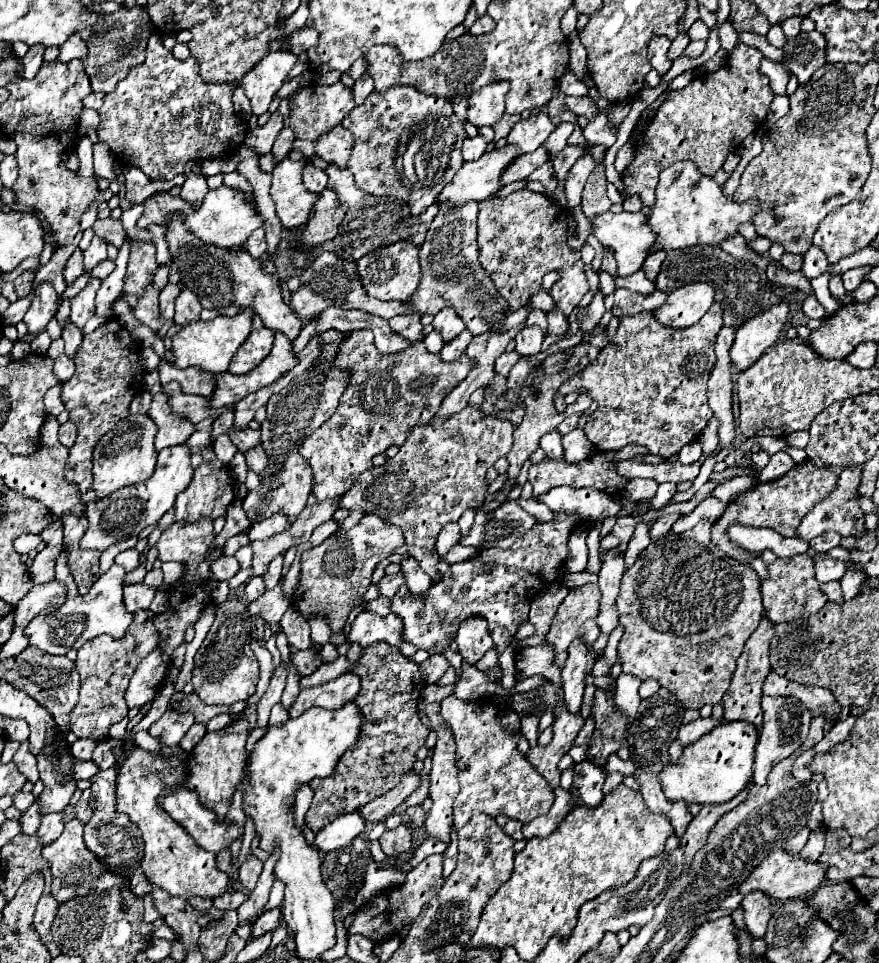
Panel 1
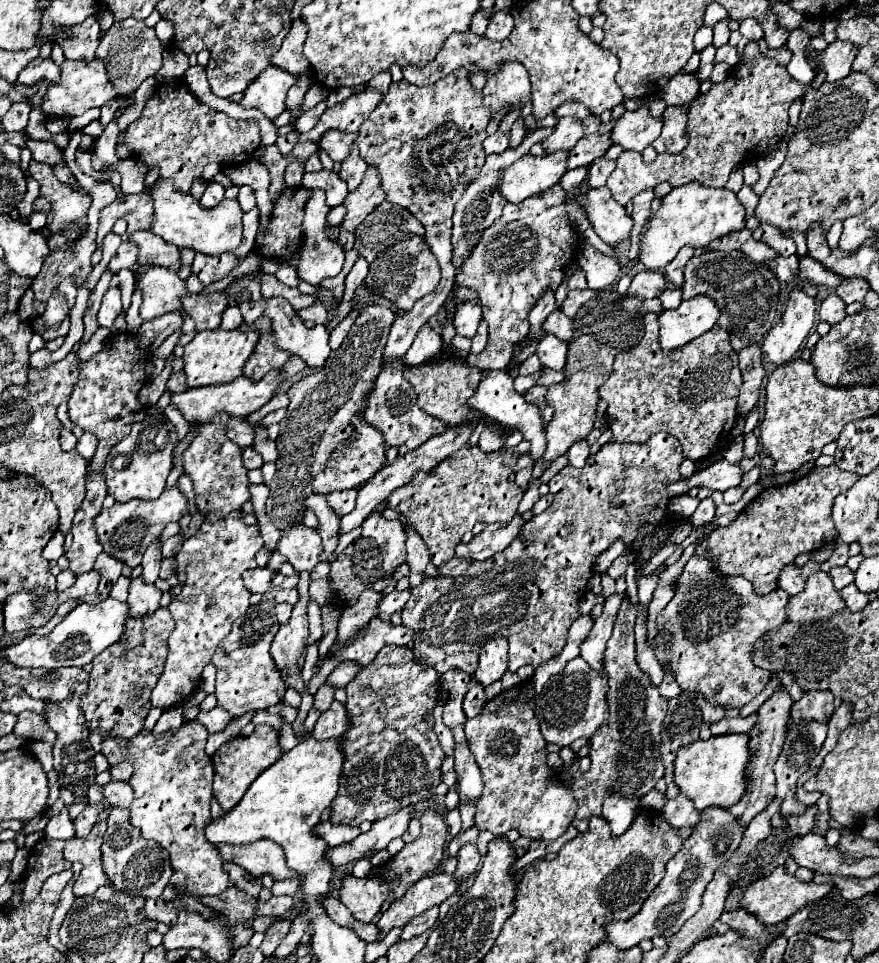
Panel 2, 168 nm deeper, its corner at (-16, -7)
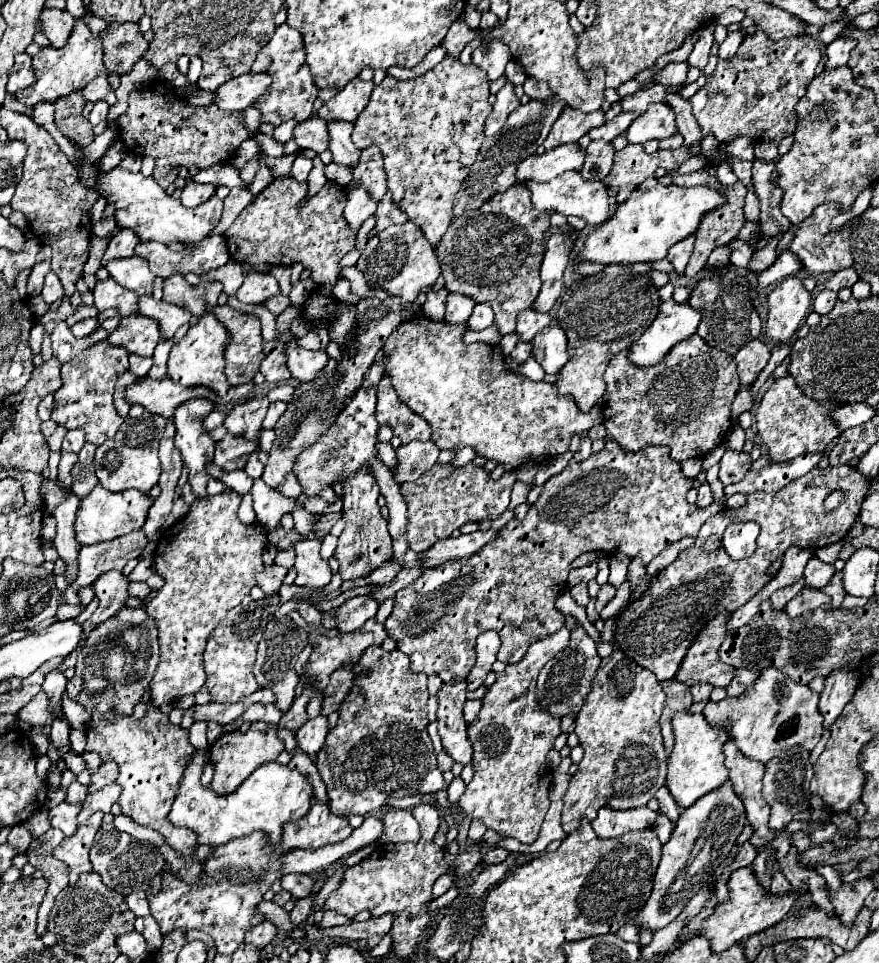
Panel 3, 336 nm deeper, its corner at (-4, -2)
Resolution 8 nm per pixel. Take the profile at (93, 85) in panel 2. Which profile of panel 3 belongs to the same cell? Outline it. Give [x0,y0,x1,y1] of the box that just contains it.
[14,20,106,107]

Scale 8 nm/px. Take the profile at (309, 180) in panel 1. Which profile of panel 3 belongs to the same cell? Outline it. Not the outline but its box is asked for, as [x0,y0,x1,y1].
[290,156,312,182]

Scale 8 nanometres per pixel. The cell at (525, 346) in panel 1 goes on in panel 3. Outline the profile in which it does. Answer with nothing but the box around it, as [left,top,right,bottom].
[532,326,568,374]

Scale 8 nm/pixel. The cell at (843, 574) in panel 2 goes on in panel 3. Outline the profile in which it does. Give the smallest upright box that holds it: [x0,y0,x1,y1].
[804,558,836,588]

